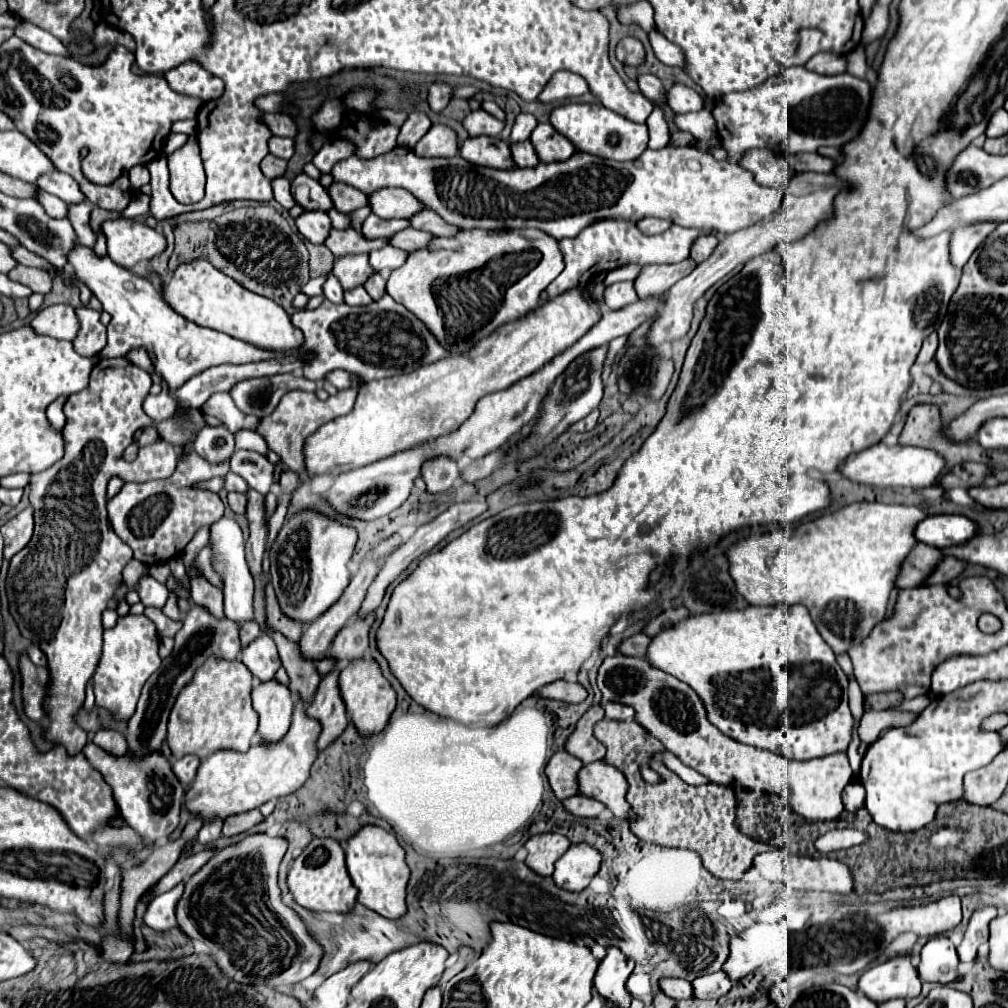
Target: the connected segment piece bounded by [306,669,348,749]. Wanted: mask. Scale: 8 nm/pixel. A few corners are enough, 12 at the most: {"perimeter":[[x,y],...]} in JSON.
{"perimeter":[[326,673],[308,711],[322,723],[318,749],[346,727],[348,713],[338,673]]}

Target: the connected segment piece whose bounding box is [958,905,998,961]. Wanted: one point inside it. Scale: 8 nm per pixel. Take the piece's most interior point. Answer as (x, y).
(976, 933)

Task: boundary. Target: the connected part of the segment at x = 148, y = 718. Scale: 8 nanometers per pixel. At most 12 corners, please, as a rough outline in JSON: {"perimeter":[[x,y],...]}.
{"perimeter":[[194,605],[146,681],[128,749],[162,747],[168,713],[210,655],[238,659],[240,625]]}

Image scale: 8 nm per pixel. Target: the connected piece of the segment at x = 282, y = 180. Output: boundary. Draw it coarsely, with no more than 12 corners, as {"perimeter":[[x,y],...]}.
{"perimeter":[[286,177],[272,181],[274,199],[292,209],[296,205]]}

